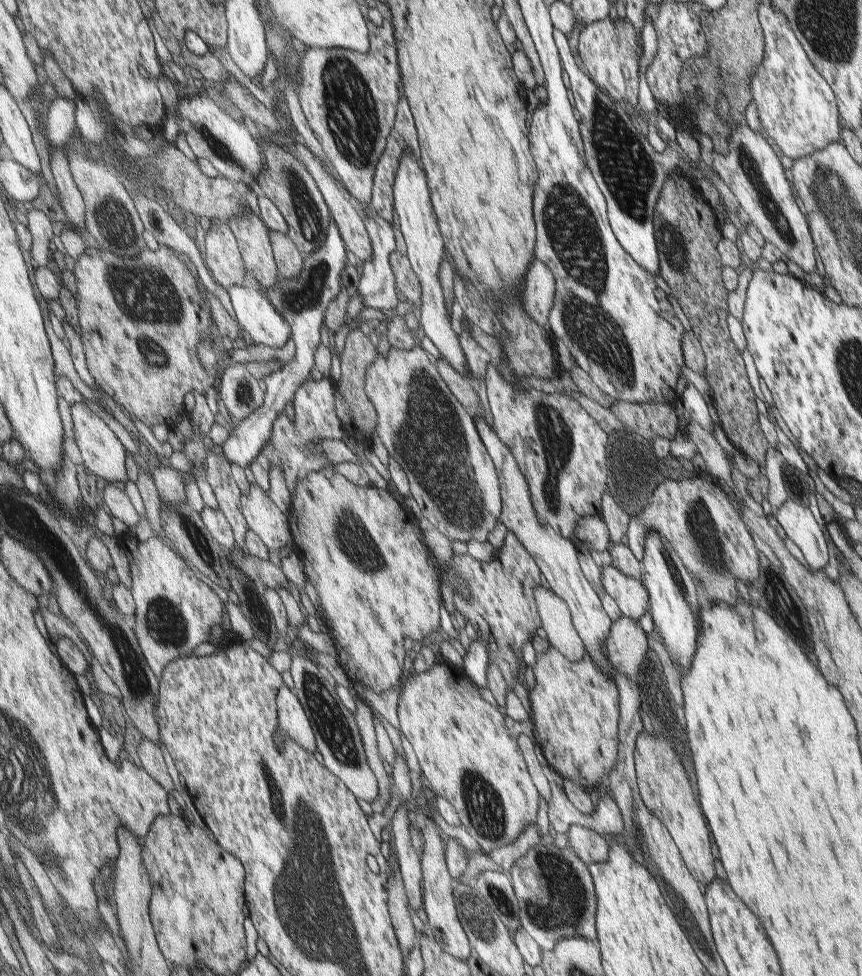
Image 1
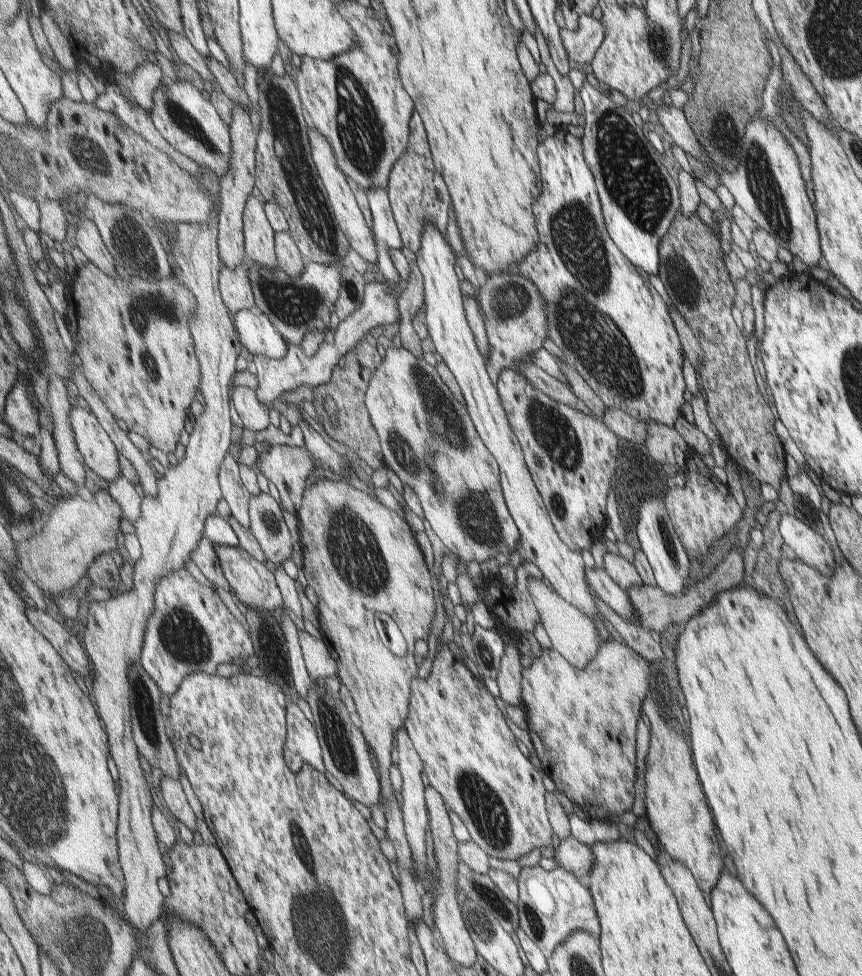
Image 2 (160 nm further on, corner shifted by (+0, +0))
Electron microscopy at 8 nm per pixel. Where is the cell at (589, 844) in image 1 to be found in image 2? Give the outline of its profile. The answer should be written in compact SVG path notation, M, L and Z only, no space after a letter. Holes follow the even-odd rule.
M569 836L557 844L554 854L557 867L568 871L579 882L585 884L593 860L590 847L577 842L575 838Z

